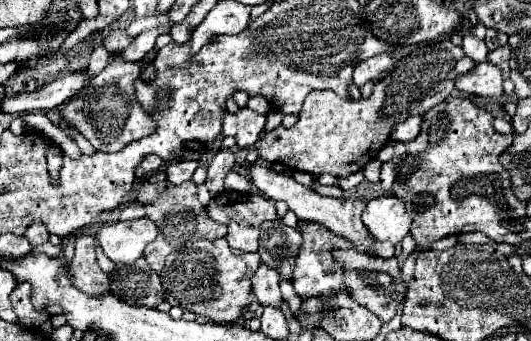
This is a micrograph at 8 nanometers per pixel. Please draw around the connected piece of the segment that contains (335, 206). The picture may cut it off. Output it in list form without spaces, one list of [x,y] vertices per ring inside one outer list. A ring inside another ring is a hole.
[[[253,164],[247,167],[247,172],[249,172],[249,178],[251,182],[261,190],[263,196],[271,198],[271,200],[283,200],[287,202],[287,206],[299,216],[299,220],[313,220],[313,222],[319,222],[323,226],[327,226],[329,230],[345,236],[349,242],[353,242],[353,246],[359,250],[359,252],[367,252],[371,250],[371,242],[373,242],[373,236],[369,234],[369,230],[365,228],[365,224],[361,222],[361,214],[367,206],[365,200],[361,198],[327,198],[327,196],[321,196],[317,192],[313,192],[311,188],[305,188],[301,186],[299,182],[295,182],[293,178],[287,178],[283,174],[277,174],[273,172],[271,168],[265,168],[261,164]]]

